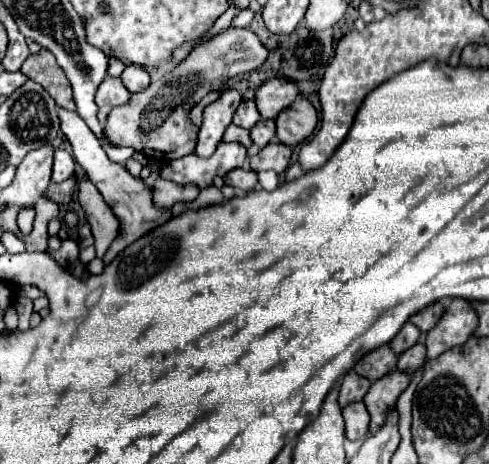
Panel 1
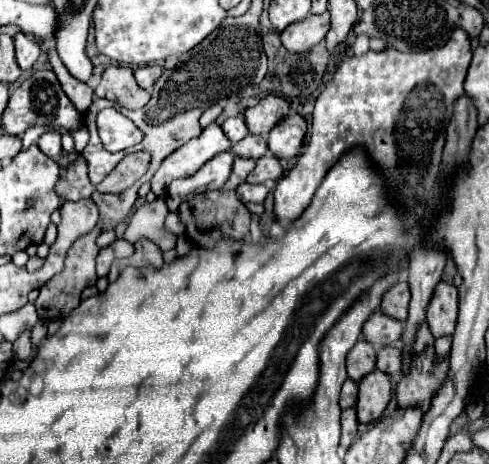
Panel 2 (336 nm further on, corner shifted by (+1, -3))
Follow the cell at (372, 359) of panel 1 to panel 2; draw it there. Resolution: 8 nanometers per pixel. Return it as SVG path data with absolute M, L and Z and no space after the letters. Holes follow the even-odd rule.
M360 339L348 353L346 363L348 363L348 377L358 383L364 375L376 369L376 349L368 341Z

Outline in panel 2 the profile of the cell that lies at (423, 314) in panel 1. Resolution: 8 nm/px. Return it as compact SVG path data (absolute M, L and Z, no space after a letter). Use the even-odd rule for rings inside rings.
M396 283L394 287L390 287L380 303L382 313L398 319L398 321L406 321L408 317L408 303L410 303L410 291L408 291L408 283Z

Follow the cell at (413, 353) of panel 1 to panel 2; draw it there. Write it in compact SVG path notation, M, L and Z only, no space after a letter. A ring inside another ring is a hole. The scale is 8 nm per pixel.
M384 347L378 349L376 353L376 369L388 373L388 375L396 375L402 371L402 351L398 347Z

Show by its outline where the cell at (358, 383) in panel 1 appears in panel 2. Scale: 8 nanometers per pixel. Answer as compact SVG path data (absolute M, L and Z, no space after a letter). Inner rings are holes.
M346 379L342 385L342 393L340 393L340 407L354 407L356 405L356 395L358 395L358 385L352 379Z

